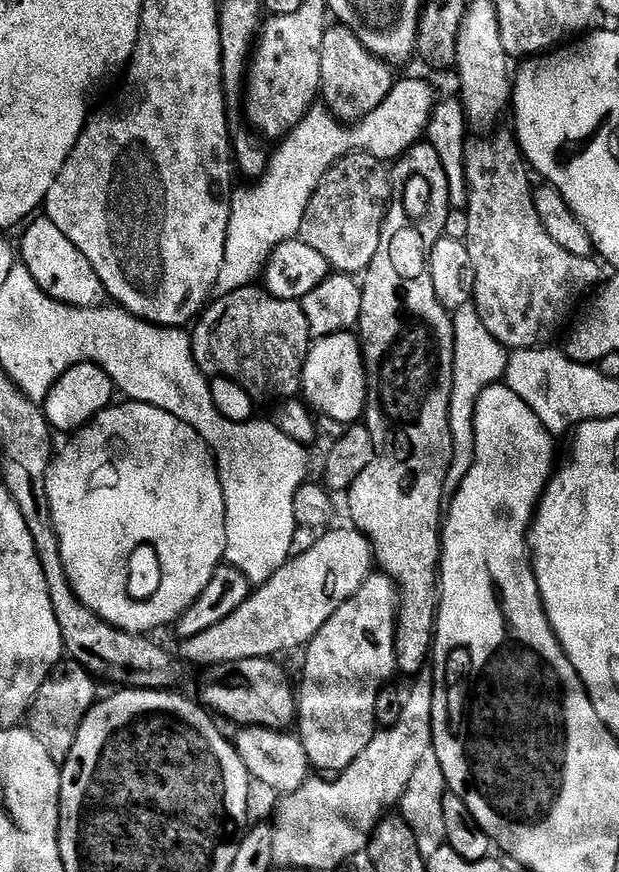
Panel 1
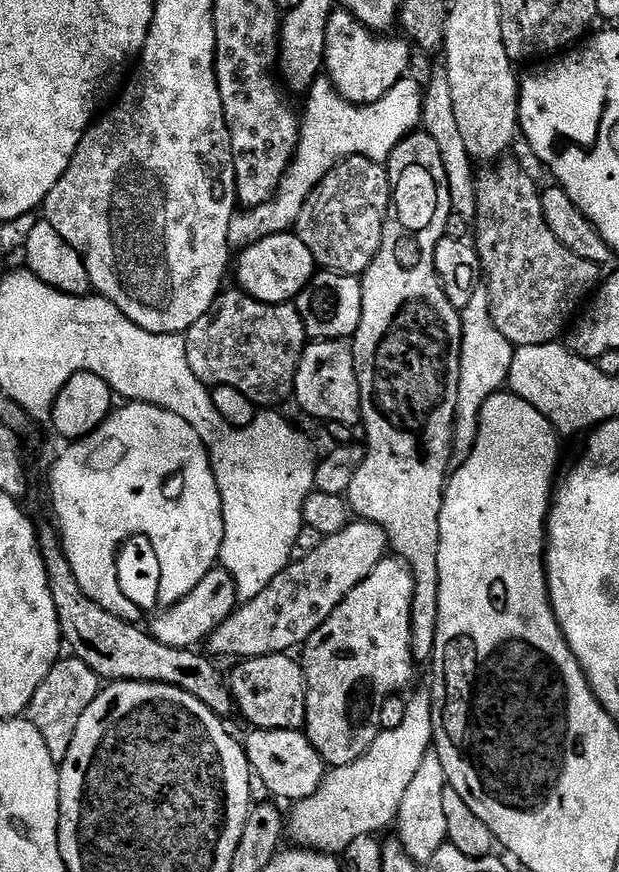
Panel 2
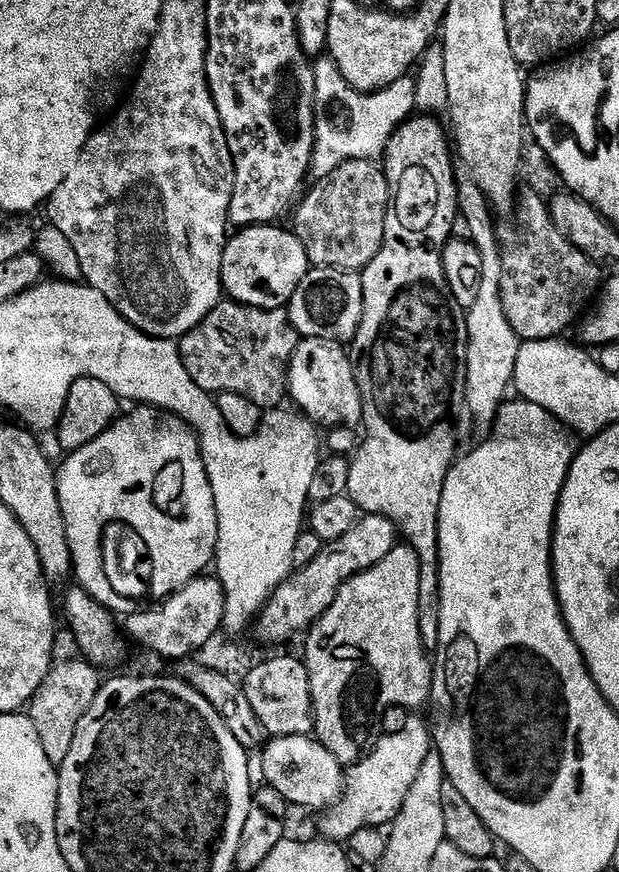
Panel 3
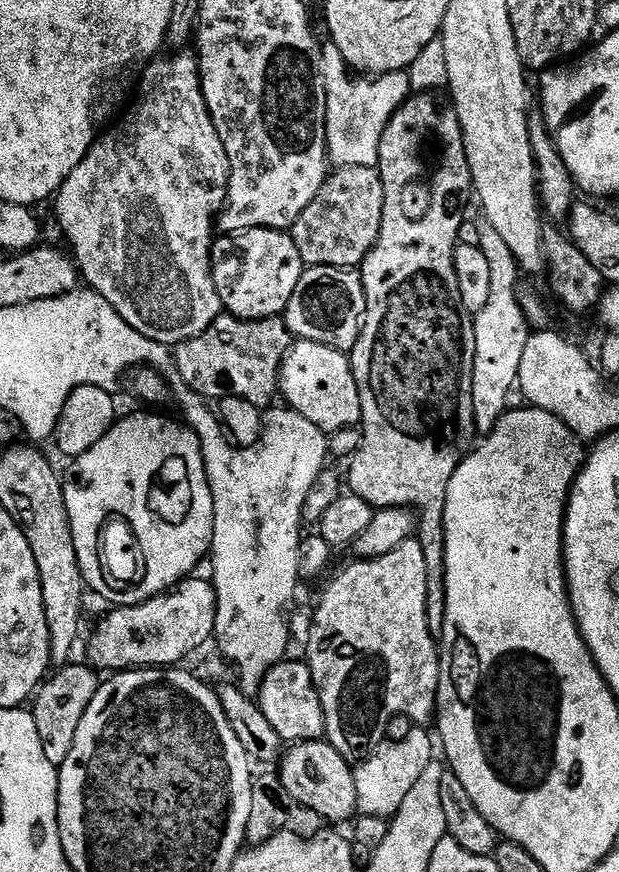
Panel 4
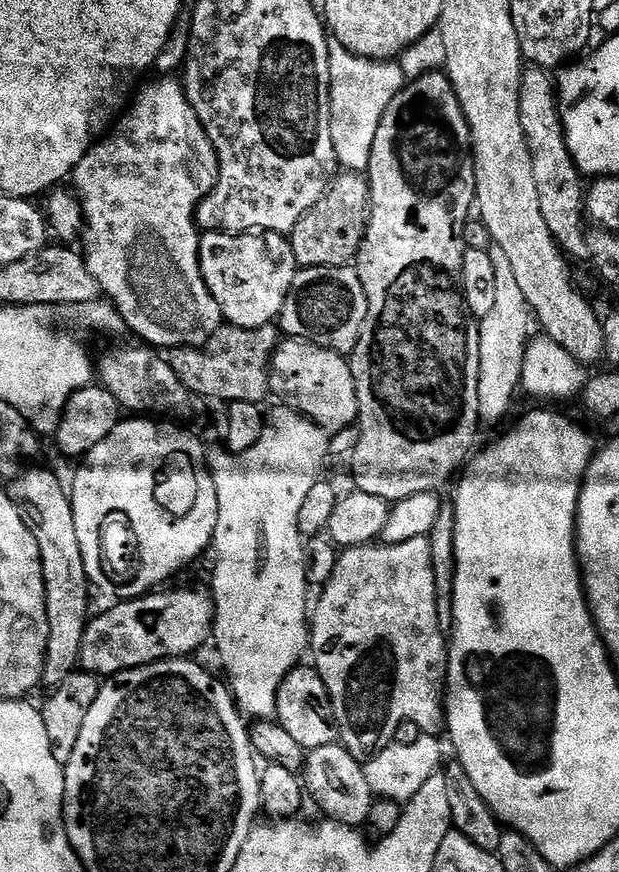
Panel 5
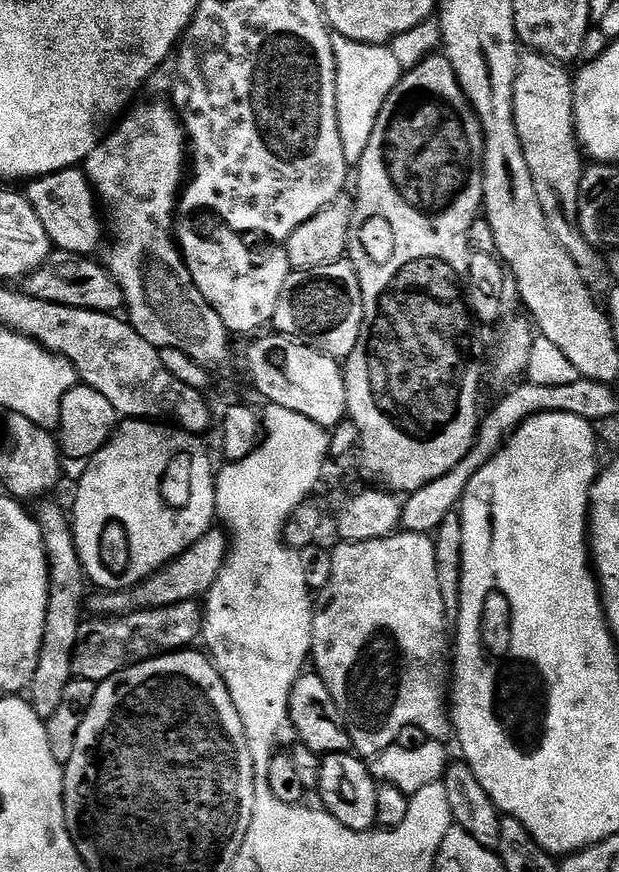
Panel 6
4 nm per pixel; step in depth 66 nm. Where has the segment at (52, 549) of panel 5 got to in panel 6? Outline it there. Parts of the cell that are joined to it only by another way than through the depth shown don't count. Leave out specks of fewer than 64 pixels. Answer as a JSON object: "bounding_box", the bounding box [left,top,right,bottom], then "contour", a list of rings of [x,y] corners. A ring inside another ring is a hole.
{"bounding_box":[30,502,86,718],"contour":[[[40,502],[35,505],[34,515],[36,517],[36,524],[42,530],[42,538],[44,539],[44,548],[48,552],[48,577],[50,578],[50,598],[48,599],[48,605],[46,606],[46,630],[44,631],[44,637],[42,638],[42,650],[40,651],[40,657],[38,658],[38,670],[34,674],[32,683],[30,685],[30,703],[32,709],[40,715],[41,718],[47,718],[54,714],[54,710],[58,710],[58,702],[62,702],[62,694],[66,694],[66,686],[70,681],[74,679],[72,674],[72,659],[74,658],[74,646],[78,642],[78,634],[80,633],[80,625],[82,623],[82,617],[86,612],[86,595],[84,596],[84,584],[86,585],[86,577],[84,574],[84,567],[80,561],[80,556],[76,553],[76,533],[72,530],[70,523],[70,516],[63,512],[56,504],[44,504],[48,502]]]}

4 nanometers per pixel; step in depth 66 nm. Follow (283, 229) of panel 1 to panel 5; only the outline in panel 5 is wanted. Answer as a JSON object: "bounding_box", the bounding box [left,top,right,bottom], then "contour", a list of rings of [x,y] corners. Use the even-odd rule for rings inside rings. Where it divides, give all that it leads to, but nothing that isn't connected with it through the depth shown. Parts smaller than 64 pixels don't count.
{"bounding_box":[329,39,406,173],"contour":[[[329,39],[330,54],[330,134],[334,138],[334,150],[339,167],[353,173],[367,173],[370,162],[370,150],[374,146],[374,134],[378,134],[378,122],[382,122],[382,114],[386,114],[386,106],[394,102],[394,98],[404,89],[406,77],[399,63],[392,60],[371,60],[356,56],[342,42]]]}

